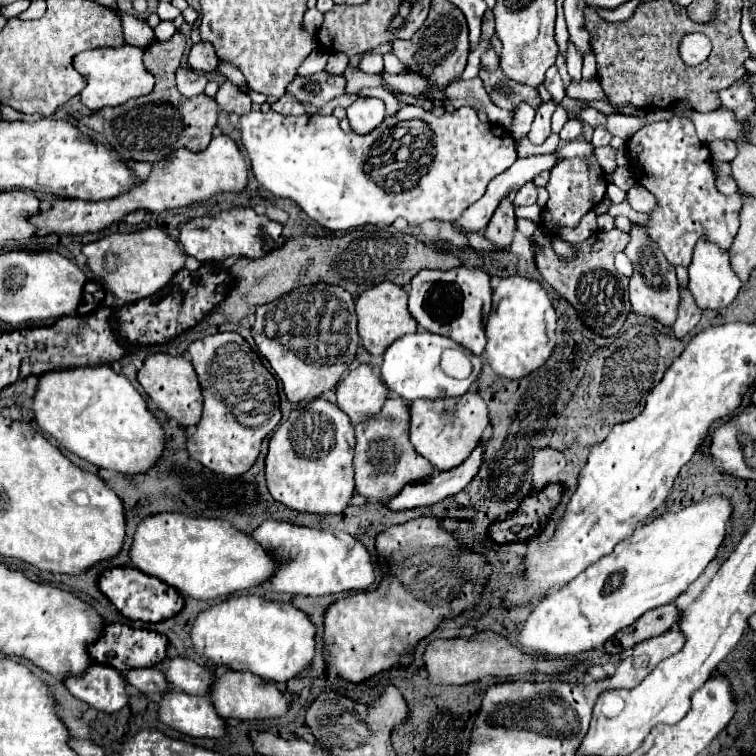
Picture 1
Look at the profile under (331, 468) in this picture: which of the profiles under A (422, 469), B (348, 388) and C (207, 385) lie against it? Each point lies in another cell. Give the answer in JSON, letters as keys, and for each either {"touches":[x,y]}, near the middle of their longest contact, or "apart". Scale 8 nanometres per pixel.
{"A":{"touches":[352,465]},"B":{"touches":[345,413]},"C":{"touches":[276,427]}}

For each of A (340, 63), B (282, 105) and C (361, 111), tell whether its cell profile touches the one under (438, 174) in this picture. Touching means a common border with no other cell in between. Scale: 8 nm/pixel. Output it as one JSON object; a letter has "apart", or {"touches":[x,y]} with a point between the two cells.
{"A":"apart","B":{"touches":[286,115]},"C":{"touches":[371,130]}}

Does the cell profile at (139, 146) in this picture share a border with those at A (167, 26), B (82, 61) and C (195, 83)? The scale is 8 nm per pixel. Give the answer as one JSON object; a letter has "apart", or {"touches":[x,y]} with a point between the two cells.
{"A":{"touches":[169,38]},"B":{"touches":[140,95]},"C":{"touches":[179,90]}}

